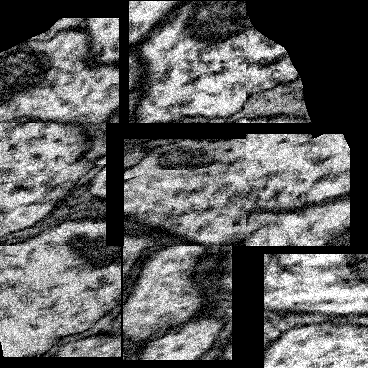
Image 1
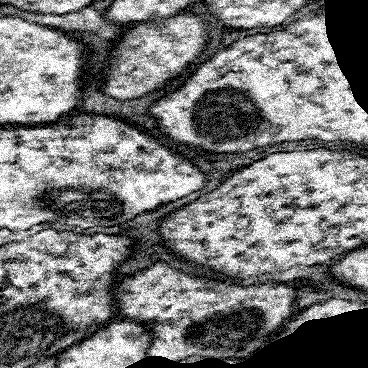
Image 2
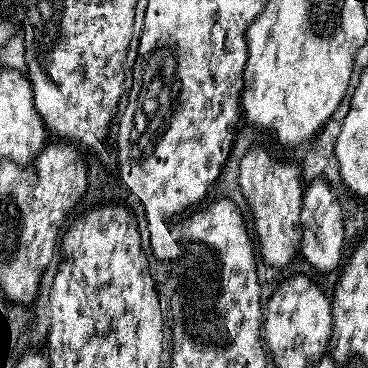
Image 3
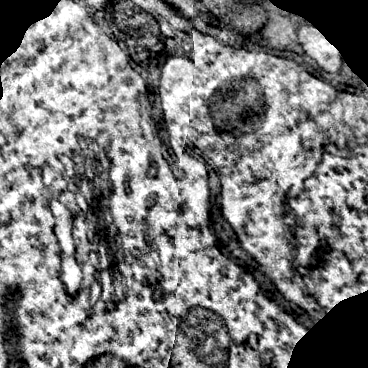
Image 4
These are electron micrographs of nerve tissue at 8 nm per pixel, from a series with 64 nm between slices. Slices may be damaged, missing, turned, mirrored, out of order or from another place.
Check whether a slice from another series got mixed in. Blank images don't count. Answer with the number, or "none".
4

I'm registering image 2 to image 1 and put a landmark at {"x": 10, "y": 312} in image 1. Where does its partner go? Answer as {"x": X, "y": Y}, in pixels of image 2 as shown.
{"x": 328, "y": 65}

